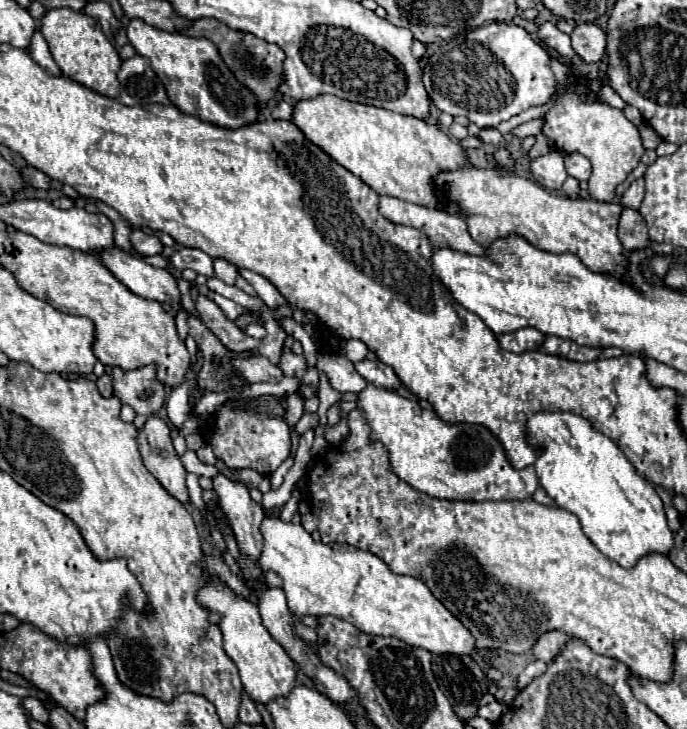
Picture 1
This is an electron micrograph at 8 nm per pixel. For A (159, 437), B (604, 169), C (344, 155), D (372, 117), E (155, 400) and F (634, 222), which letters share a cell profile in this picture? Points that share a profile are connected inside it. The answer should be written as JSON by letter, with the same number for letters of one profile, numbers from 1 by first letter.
{"A":1,"B":2,"C":3,"D":3,"E":4,"F":5}

